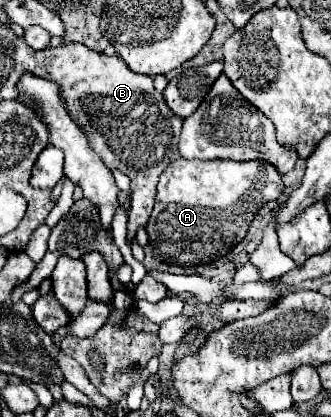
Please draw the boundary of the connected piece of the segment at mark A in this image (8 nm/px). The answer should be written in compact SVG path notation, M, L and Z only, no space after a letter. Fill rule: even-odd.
M173 161L159 179L155 207L145 227L153 255L167 265L173 265L171 255L175 255L179 249L221 249L227 255L245 237L253 217L263 207L263 203L279 199L281 191L281 175L265 161Z

